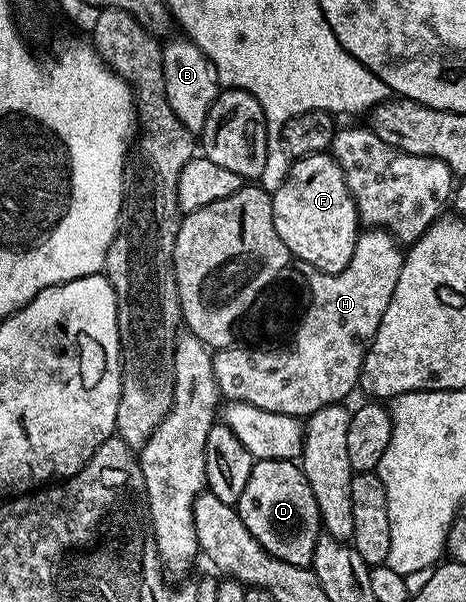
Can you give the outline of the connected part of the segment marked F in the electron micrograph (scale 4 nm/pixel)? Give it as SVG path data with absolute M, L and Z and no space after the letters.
M330 154L307 155L303 159L292 162L287 171L281 189L277 189L271 196L273 205L273 225L277 225L277 237L287 247L292 256L296 255L299 263L308 263L325 273L341 273L345 265L349 265L349 257L353 257L355 242L361 234L359 214L355 208L353 197L347 188L343 170L339 162Z

